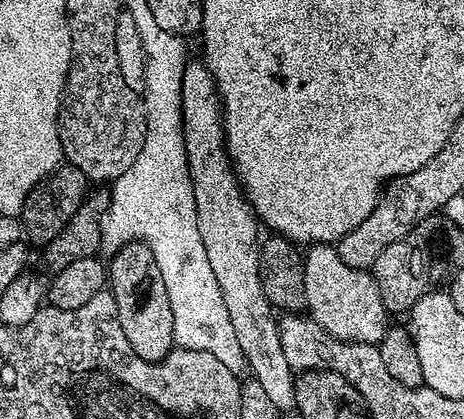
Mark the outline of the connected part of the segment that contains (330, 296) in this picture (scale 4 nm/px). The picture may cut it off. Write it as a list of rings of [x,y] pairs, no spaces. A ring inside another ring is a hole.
[[[312,244],[303,255],[304,283],[306,284],[306,310],[310,317],[331,338],[343,342],[361,342],[377,345],[388,331],[390,315],[384,309],[378,284],[368,270],[350,268],[342,264],[335,245]]]

